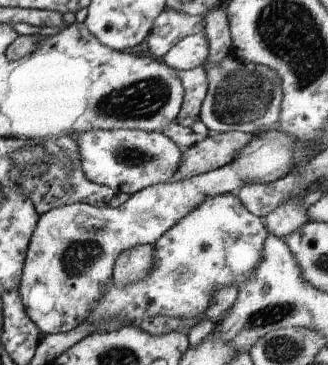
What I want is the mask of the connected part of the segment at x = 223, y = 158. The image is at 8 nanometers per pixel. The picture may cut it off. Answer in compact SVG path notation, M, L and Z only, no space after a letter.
M237 131L207 136L197 145L184 151L182 166L179 167L176 180L193 179L226 166L254 136Z

